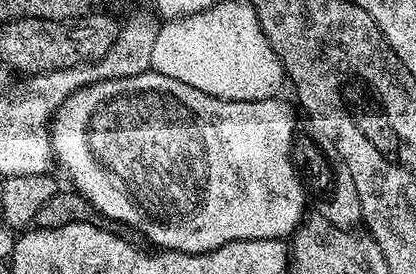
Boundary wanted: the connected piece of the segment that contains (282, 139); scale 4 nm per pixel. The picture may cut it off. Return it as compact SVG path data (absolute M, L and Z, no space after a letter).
M150 69L146 71L145 74L139 74L138 76L96 82L93 86L87 86L71 94L69 98L56 109L56 117L53 118L50 123L52 153L58 166L61 166L61 168L68 173L69 180L73 182L69 183L74 187L76 193L86 196L86 200L90 200L90 204L93 208L104 218L113 218L122 224L130 224L130 228L138 228L138 232L142 232L145 239L147 239L153 247L161 250L177 250L178 252L186 252L187 254L201 254L202 252L210 252L214 248L222 248L222 244L230 244L238 240L266 240L267 238L284 240L296 233L296 229L300 227L301 222L303 222L306 217L306 211L304 211L304 202L306 206L306 191L302 179L296 175L296 165L292 162L292 152L294 149L294 137L292 138L292 133L296 130L297 111L295 109L292 111L282 99L283 97L277 96L274 98L267 98L266 100L254 100L253 102L222 100L221 98L210 96L206 92L198 92L198 88L190 88L190 84L182 84L182 80L170 80L168 76L162 76L156 73L155 70Z

